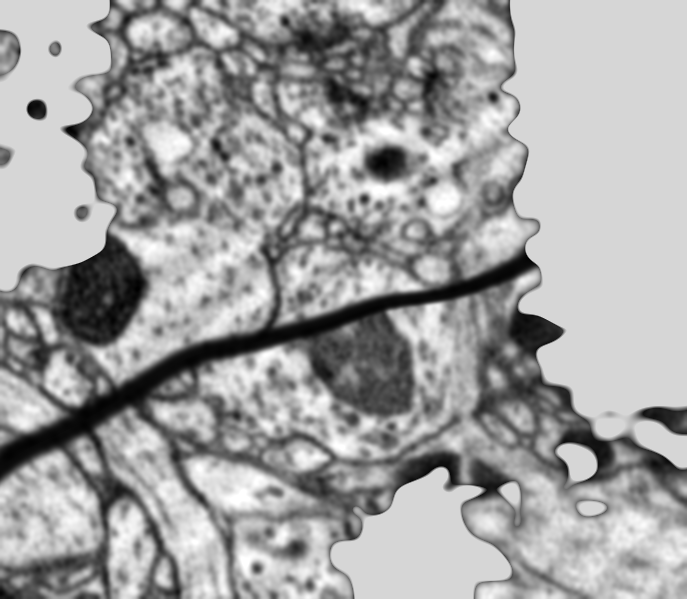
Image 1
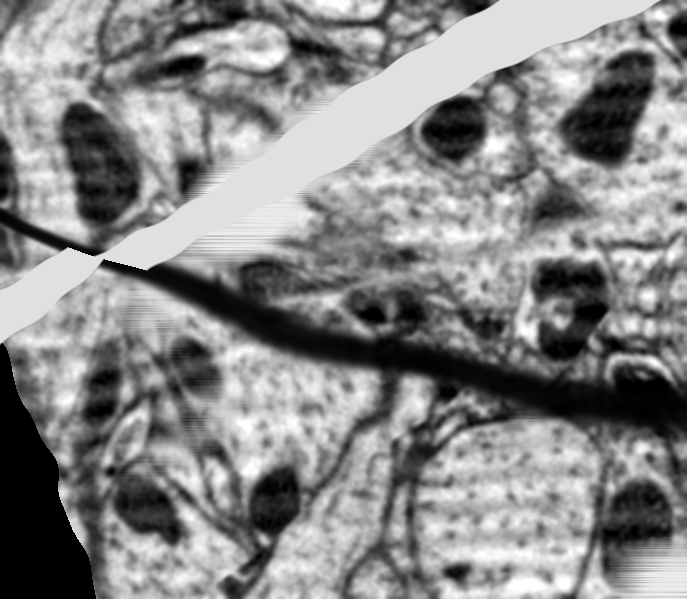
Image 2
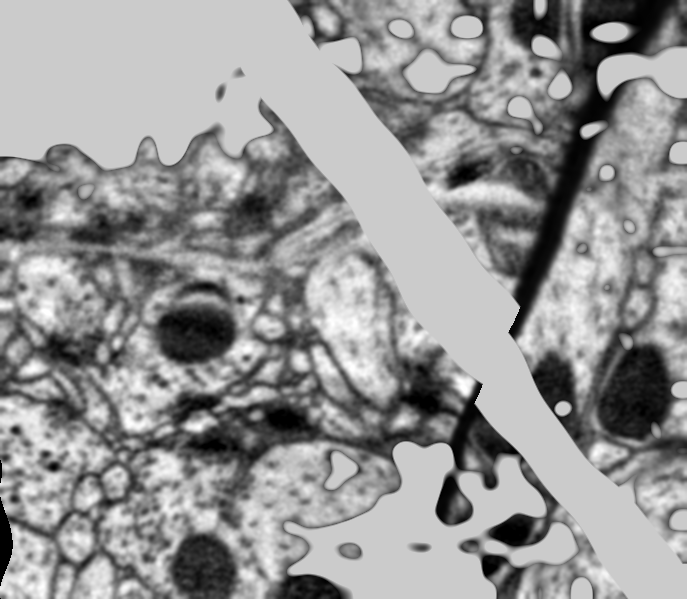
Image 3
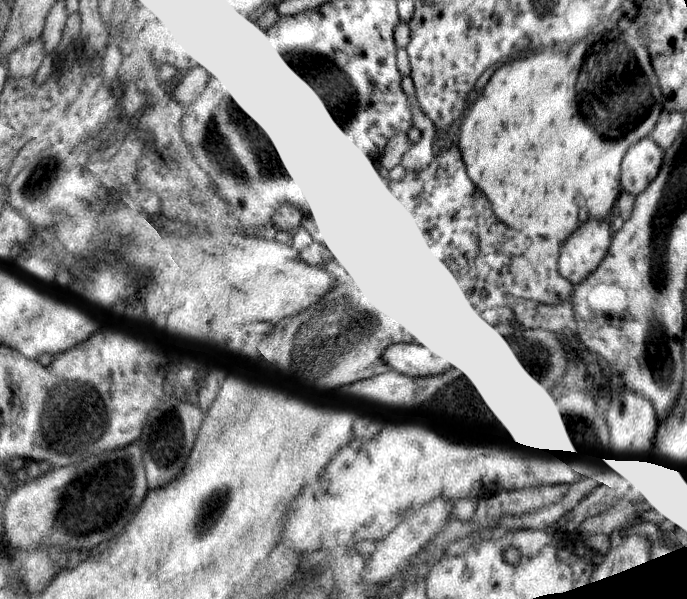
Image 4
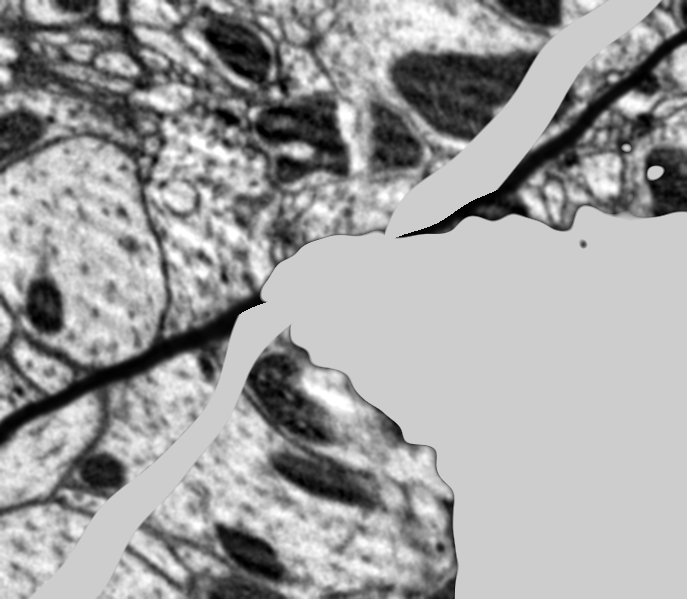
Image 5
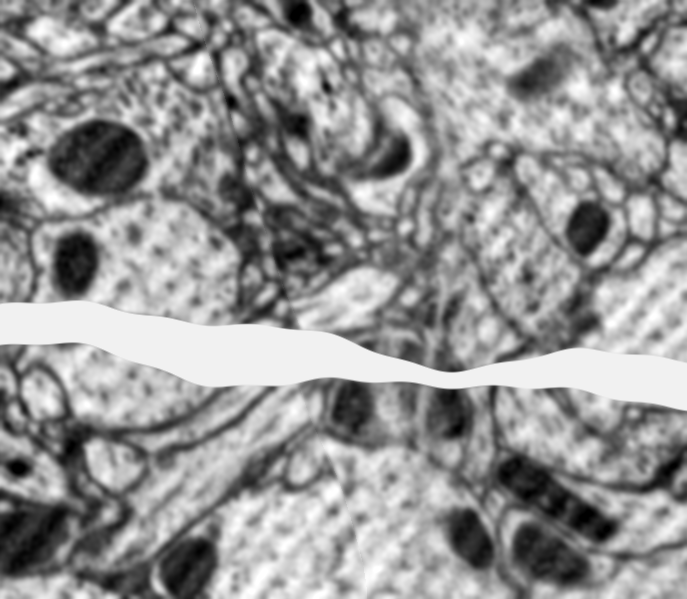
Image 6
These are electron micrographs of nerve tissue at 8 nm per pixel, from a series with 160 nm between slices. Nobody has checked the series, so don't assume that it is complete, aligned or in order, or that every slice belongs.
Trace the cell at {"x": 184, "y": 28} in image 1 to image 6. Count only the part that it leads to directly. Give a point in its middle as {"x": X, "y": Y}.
{"x": 61, "y": 39}

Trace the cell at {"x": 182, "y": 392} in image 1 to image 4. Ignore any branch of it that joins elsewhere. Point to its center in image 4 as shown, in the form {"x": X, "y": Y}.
{"x": 581, "y": 255}

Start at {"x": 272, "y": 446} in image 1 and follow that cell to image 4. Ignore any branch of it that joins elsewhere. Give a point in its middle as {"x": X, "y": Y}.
{"x": 418, "y": 360}

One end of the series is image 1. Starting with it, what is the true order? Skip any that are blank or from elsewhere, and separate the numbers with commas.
1, 4, 3, 6, 2, 5

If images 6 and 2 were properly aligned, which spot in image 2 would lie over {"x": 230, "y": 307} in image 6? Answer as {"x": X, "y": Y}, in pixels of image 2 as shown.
{"x": 466, "y": 445}

